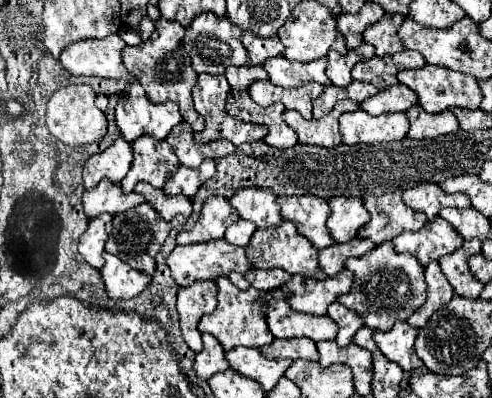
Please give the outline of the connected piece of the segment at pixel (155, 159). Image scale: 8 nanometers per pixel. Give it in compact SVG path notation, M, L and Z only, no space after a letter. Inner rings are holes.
M150 134L140 136L132 144L134 160L126 178L120 182L124 192L132 192L136 182L148 182L154 188L164 188L164 184L176 174L180 162L166 140L154 140Z

